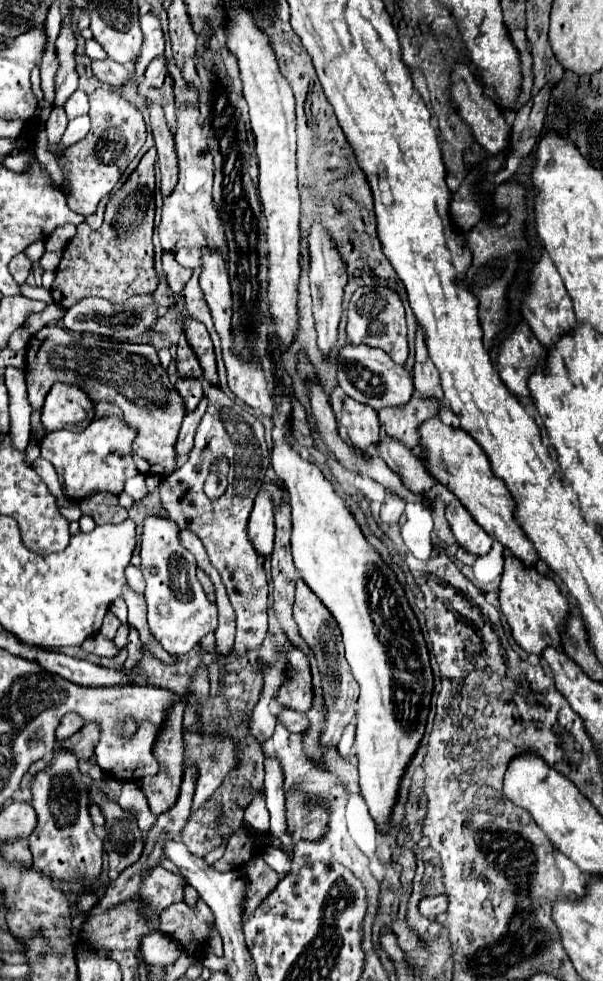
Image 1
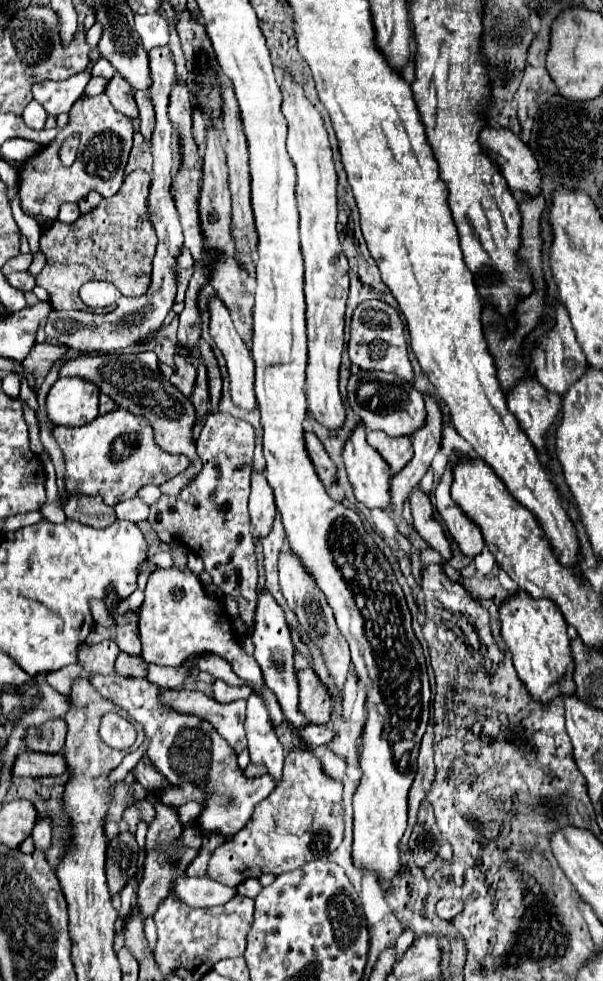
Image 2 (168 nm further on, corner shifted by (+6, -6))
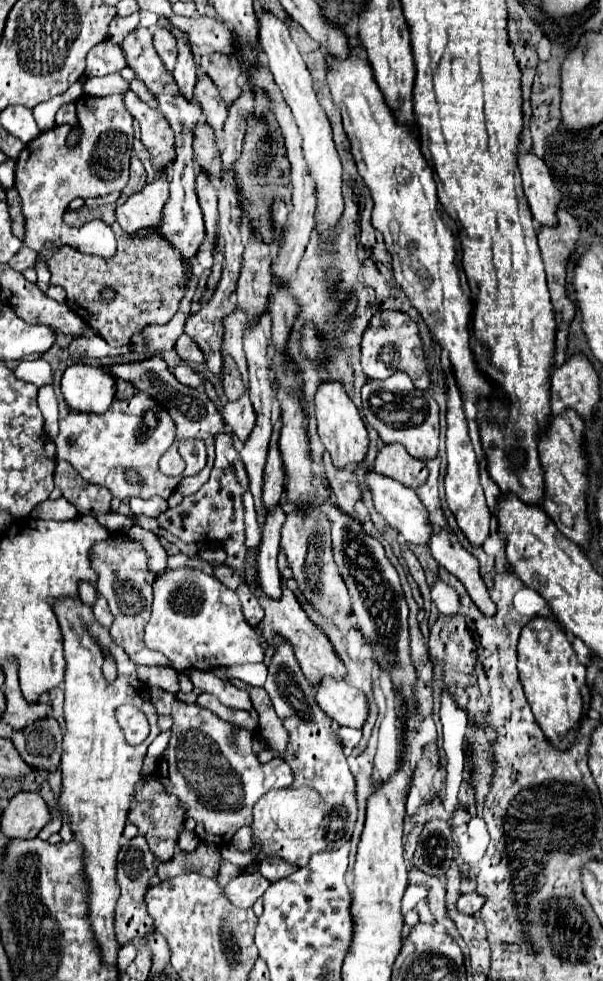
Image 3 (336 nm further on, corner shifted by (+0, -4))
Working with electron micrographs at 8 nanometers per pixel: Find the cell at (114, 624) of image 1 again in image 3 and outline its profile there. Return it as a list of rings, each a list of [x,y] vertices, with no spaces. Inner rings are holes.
[[[57,599],[55,605],[55,615],[59,619],[63,639],[65,639],[65,735],[63,735],[63,757],[61,757],[61,771],[63,771],[63,793],[59,795],[59,805],[63,811],[69,813],[69,827],[75,833],[75,841],[81,841],[85,847],[85,873],[89,879],[89,919],[91,927],[95,931],[95,939],[101,945],[101,955],[105,963],[115,965],[117,963],[117,953],[119,945],[115,943],[115,931],[113,931],[113,919],[115,919],[115,903],[119,897],[119,885],[115,881],[115,865],[117,865],[117,853],[119,853],[119,841],[123,827],[127,823],[127,815],[131,811],[131,801],[135,797],[135,785],[141,781],[141,765],[143,757],[147,753],[149,743],[161,733],[157,725],[157,711],[151,705],[151,695],[149,687],[139,681],[137,677],[137,667],[127,659],[127,653],[111,639],[109,627],[103,627],[99,621],[93,617],[93,607],[85,605],[81,599]],[[103,643],[111,649],[115,663],[117,663],[117,679],[107,681],[103,677],[101,665],[103,665],[103,653],[101,647],[97,645]],[[123,703],[133,703],[139,709],[145,711],[149,725],[151,725],[151,735],[141,743],[141,745],[129,745],[117,719],[115,719],[115,709]]]

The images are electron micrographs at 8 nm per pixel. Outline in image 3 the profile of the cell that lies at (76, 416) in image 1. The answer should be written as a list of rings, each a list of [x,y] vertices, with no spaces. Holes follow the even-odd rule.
[[[75,363],[65,369],[61,391],[71,411],[103,413],[115,399],[115,377],[101,367]]]

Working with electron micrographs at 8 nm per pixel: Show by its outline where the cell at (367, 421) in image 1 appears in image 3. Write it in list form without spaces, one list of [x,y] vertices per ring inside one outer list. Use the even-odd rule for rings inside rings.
[[[373,471],[367,473],[367,485],[373,493],[375,509],[387,519],[387,523],[397,533],[401,533],[407,539],[407,543],[411,543],[411,545],[427,545],[429,543],[431,533],[433,533],[433,525],[429,521],[429,513],[425,509],[425,505],[421,503],[421,499],[417,497],[417,493],[413,489],[403,487],[401,483],[395,483],[393,479],[387,479],[383,475],[375,475]]]

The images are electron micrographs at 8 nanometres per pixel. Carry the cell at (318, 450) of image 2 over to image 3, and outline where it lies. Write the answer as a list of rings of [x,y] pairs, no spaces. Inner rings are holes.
[[[327,453],[323,457],[323,463],[325,463],[329,487],[333,489],[335,497],[337,497],[337,501],[341,505],[341,511],[355,519],[357,517],[355,515],[355,503],[361,501],[361,487],[359,487],[359,481],[357,481],[355,473],[351,473],[351,471],[335,471],[335,467],[331,463],[331,457]]]

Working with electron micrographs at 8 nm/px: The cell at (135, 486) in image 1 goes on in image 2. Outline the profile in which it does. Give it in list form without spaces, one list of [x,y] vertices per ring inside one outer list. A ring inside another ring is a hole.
[[[147,485],[147,487],[139,489],[139,493],[137,493],[137,497],[141,497],[141,501],[145,501],[147,505],[153,505],[159,499],[159,495],[161,495],[161,491],[155,485]]]

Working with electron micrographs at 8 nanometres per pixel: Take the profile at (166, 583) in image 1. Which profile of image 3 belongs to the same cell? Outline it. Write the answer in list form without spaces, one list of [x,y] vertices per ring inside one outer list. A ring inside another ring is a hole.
[[[175,569],[159,575],[153,583],[153,611],[145,627],[145,645],[155,649],[167,659],[171,659],[177,671],[183,669],[201,669],[213,671],[219,667],[233,667],[241,663],[259,663],[263,661],[263,647],[255,629],[245,621],[241,611],[241,601],[235,591],[227,589],[215,577],[197,571],[197,569]]]

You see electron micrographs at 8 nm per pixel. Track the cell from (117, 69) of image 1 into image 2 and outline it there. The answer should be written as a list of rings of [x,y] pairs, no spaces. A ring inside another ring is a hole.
[[[115,75],[113,79],[109,79],[107,87],[105,87],[105,95],[111,99],[113,107],[119,113],[123,113],[123,115],[127,115],[131,119],[135,119],[139,115],[135,99],[133,99],[133,87],[123,77]]]

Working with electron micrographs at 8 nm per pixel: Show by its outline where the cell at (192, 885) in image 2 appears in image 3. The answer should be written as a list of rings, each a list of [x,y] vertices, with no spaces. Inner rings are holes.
[[[245,873],[241,877],[231,879],[231,883],[225,887],[225,893],[237,907],[249,909],[249,907],[253,907],[253,903],[257,899],[263,897],[267,887],[269,887],[269,881],[263,879],[263,875],[259,875],[259,873],[247,875]]]

